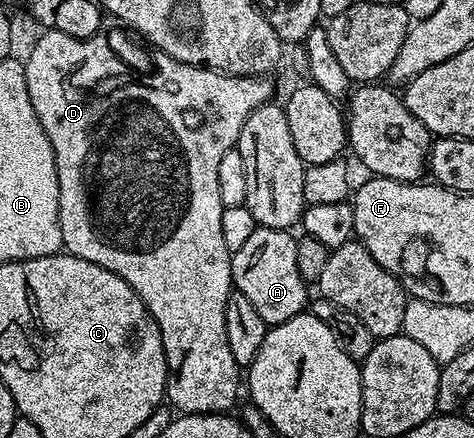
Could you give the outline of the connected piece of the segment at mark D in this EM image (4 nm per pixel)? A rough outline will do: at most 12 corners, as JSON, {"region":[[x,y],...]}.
{"region":[[40,32],[23,70],[63,249],[159,325],[166,400],[241,389],[217,170],[271,77],[134,73]]}

